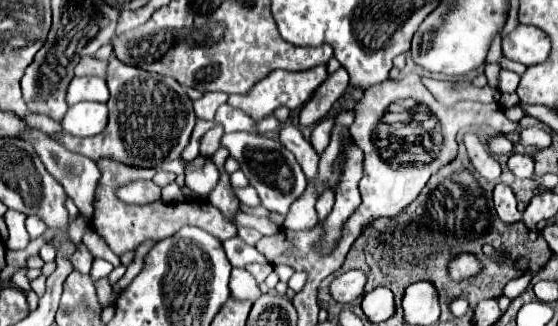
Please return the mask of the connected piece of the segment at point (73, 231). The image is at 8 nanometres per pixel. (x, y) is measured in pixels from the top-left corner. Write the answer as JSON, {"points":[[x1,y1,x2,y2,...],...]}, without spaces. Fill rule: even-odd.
{"points":[[78,215,74,220,69,222,68,235,73,244,81,244,82,238,87,230,87,225,82,215]]}

